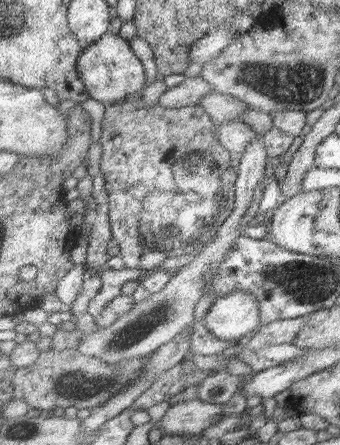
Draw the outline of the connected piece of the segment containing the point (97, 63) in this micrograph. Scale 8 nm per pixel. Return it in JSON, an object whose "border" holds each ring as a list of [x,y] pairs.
{"border":[[[111,32],[84,48],[78,59],[78,72],[90,97],[106,105],[123,102],[129,95],[142,91],[147,85],[145,67],[133,53],[129,41]]]}

